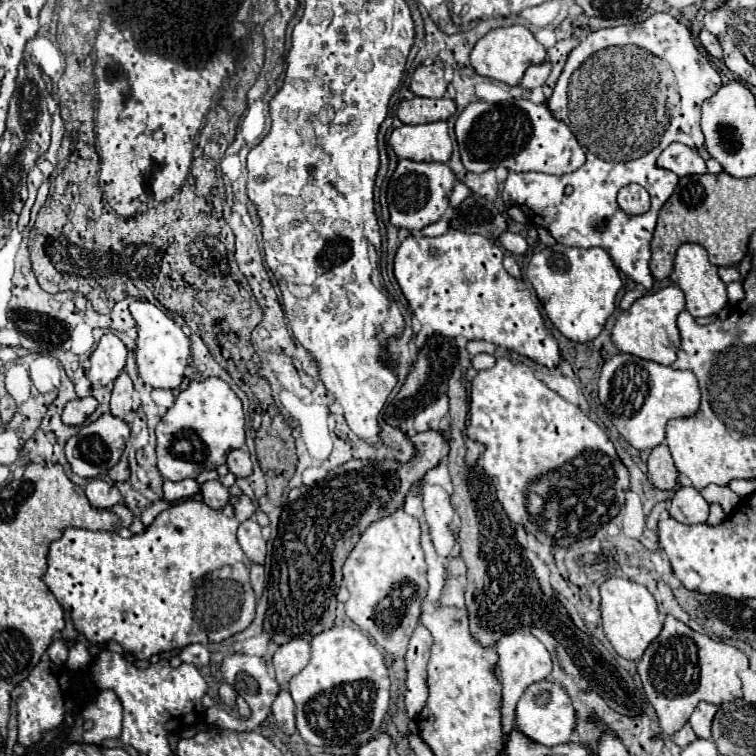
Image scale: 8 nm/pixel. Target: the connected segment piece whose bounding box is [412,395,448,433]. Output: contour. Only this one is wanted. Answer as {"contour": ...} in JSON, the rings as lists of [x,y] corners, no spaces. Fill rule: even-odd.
{"contour":[[[442,395],[442,397],[438,397],[430,407],[426,407],[422,413],[418,413],[418,415],[414,417],[412,427],[414,427],[416,433],[430,431],[430,429],[432,429],[432,431],[438,431],[446,415],[448,415],[448,397]]]}

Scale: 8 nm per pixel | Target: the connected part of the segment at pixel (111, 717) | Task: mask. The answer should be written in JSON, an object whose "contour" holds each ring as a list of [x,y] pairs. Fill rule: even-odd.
{"contour":[[[112,689],[100,691],[92,697],[82,711],[84,719],[94,721],[90,731],[84,731],[84,743],[100,745],[108,737],[120,737],[122,733],[122,703]]]}

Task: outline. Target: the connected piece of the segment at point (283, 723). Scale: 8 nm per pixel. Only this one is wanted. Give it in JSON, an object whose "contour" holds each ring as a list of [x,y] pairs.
{"contour":[[[282,689],[278,697],[272,703],[272,717],[276,719],[278,727],[286,733],[292,735],[296,733],[296,717],[294,717],[294,701],[288,689]]]}

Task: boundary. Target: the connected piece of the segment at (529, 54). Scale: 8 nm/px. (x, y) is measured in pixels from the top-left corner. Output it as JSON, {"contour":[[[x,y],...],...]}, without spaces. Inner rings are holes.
{"contour":[[[510,25],[488,31],[482,39],[478,39],[478,43],[470,53],[470,63],[478,75],[506,85],[518,85],[524,71],[534,63],[542,63],[544,59],[546,59],[546,49],[534,39],[532,31],[526,29],[524,25]]]}

